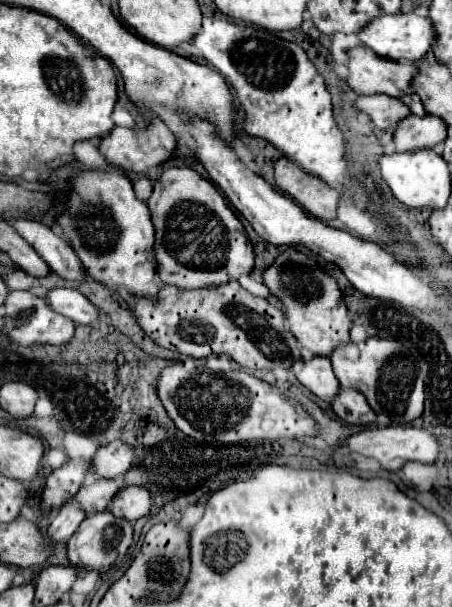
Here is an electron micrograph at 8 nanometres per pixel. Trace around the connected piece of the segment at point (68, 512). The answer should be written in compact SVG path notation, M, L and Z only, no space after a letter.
M69 499L67 503L63 503L57 509L57 513L47 529L47 535L53 541L67 541L77 531L79 523L85 519L85 515L87 513L81 509L81 505L77 505L75 499Z

